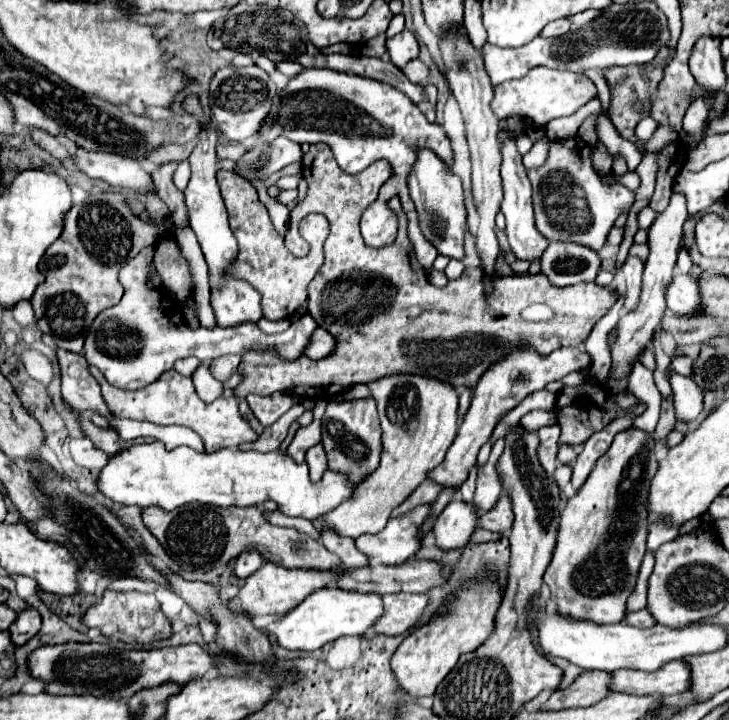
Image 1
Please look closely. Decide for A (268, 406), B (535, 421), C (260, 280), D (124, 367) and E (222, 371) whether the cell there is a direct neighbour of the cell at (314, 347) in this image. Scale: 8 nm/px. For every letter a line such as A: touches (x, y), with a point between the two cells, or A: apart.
A: apart
B: apart
C: apart
D: touches (308, 339)
E: apart

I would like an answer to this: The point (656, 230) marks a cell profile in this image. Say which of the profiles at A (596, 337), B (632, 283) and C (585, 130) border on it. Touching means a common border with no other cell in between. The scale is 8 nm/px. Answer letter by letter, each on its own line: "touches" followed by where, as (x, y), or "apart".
A: touches (611, 361)
B: touches (640, 290)
C: apart

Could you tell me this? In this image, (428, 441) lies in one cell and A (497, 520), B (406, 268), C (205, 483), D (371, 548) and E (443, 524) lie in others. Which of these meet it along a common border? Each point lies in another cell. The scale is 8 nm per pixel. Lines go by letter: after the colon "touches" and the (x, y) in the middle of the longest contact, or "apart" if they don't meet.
A: apart
B: touches (414, 374)
C: touches (338, 505)
D: touches (375, 532)
E: apart

